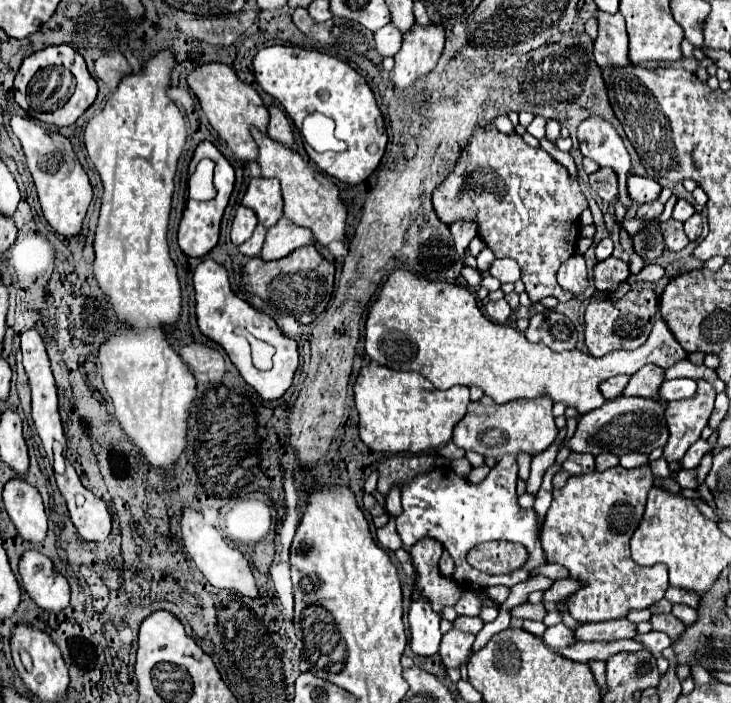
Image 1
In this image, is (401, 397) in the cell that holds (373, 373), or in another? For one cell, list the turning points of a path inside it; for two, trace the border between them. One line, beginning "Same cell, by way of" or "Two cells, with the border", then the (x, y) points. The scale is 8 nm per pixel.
Same cell, by way of (381, 388)

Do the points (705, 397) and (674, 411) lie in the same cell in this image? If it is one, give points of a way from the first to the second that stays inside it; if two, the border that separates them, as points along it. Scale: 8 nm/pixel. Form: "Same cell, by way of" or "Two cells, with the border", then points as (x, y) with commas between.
Same cell, by way of (694, 406), (687, 415)

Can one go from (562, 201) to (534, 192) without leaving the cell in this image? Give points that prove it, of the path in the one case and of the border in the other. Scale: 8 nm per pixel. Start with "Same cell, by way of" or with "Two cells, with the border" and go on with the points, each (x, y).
Same cell, by way of (554, 211), (545, 194)

